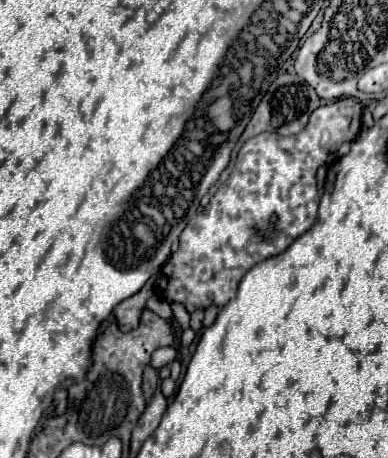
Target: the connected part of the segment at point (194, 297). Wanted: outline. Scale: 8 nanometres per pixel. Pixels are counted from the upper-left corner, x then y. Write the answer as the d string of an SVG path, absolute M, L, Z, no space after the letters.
M340 98L332 104L320 106L312 112L308 126L296 136L280 136L272 132L258 134L250 138L238 152L234 170L218 192L212 196L210 204L198 212L180 236L180 248L170 256L170 276L164 296L172 302L180 302L188 312L204 310L208 306L224 306L234 298L240 278L264 258L282 254L304 230L316 222L318 214L318 188L316 188L316 170L320 164L334 162L338 158L338 146L352 142L362 128L362 106L352 98Z

